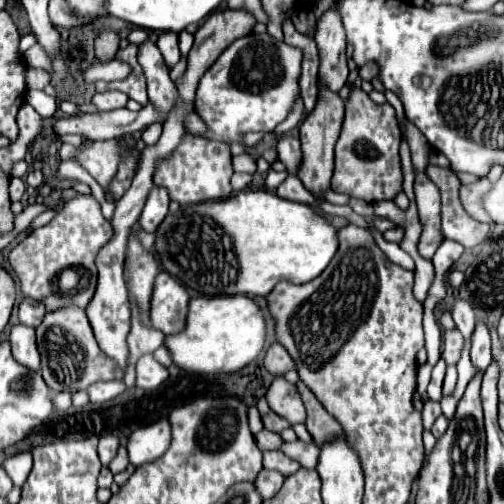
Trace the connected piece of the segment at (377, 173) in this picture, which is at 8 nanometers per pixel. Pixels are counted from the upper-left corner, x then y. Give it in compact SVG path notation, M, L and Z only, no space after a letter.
M351 87L349 101L345 103L343 127L335 143L335 169L331 189L335 193L347 193L349 197L365 199L367 203L395 199L395 195L403 189L399 143L401 131L397 125L395 109L389 103L377 105L363 89Z

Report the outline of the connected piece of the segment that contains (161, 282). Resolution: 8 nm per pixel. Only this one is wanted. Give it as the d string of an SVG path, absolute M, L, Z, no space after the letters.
M159 271L153 283L149 321L161 333L179 333L185 327L189 295L167 271Z

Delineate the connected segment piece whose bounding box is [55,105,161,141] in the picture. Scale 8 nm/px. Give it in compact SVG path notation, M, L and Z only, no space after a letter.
M145 105L139 113L129 113L129 109L117 109L99 115L65 117L55 123L55 131L59 135L79 133L85 139L101 141L101 139L113 139L117 135L127 135L127 133L131 135L135 131L143 131L145 127L157 121L161 121L161 117L157 117L153 105Z

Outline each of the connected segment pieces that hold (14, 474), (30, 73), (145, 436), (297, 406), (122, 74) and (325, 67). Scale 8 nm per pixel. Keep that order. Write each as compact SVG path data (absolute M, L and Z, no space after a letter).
M23 451L23 453L17 453L13 457L7 457L1 467L5 467L5 471L9 473L13 485L23 485L25 479L29 477L29 471L31 471L31 453L29 451Z
M29 67L27 69L27 83L29 83L29 89L45 89L49 85L51 77L47 71L43 69L33 69Z
M161 417L159 421L139 427L129 437L129 461L139 467L143 463L151 463L159 459L171 445L171 425L167 417Z
M275 377L275 381L271 383L265 397L267 397L269 407L277 415L285 417L291 425L305 421L305 407L303 407L299 393L297 393L295 385L287 383L283 377Z
M115 59L111 63L95 63L95 65L87 67L81 75L87 85L93 85L97 81L121 81L129 75L129 71L131 71L129 67L131 67L129 63Z
M337 1L319 17L315 43L321 55L319 77L325 87L331 91L339 91L349 75L347 55L345 55L345 29L341 23L341 15L337 13Z

